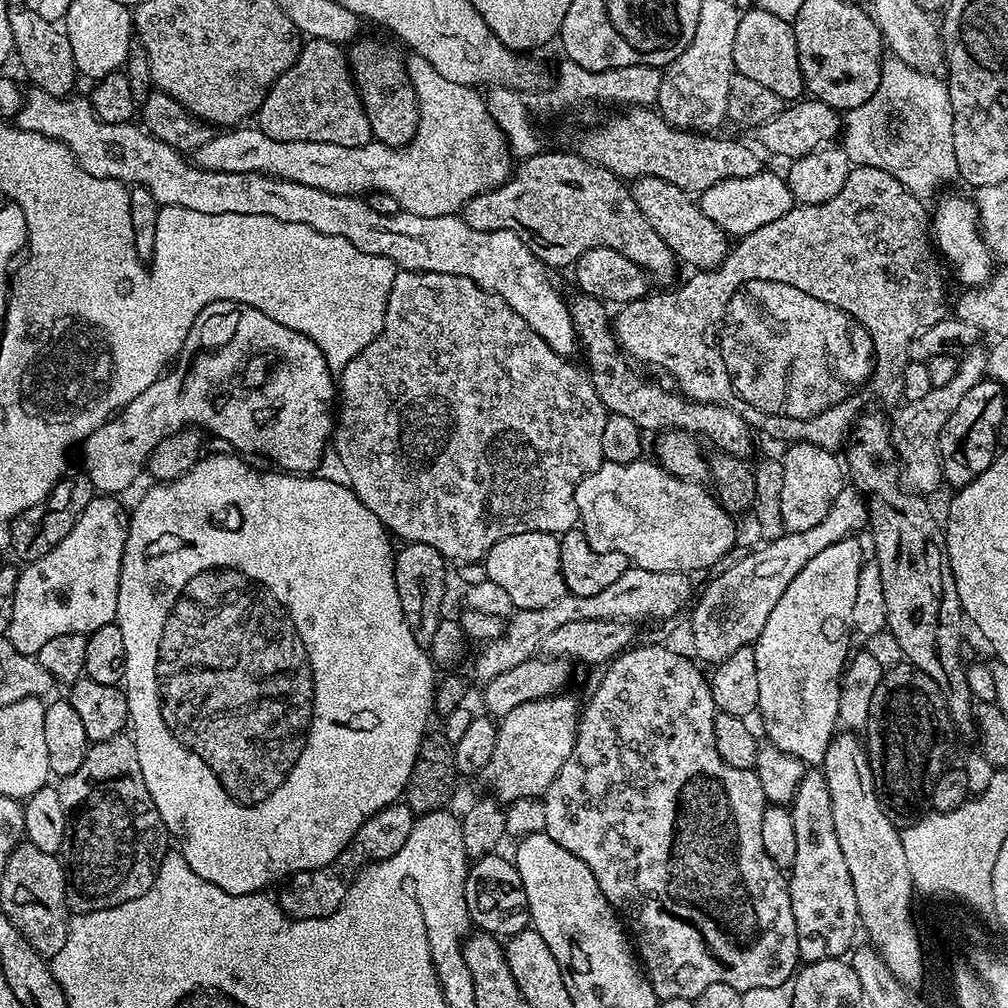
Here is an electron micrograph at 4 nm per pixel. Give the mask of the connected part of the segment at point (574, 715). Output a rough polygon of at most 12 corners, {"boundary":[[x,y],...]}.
{"boundary":[[569,694],[499,717],[482,779],[501,802],[540,798],[572,757]]}

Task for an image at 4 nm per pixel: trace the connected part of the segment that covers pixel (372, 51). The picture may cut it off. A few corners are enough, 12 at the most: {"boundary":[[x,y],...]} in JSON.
{"boundary":[[357,38],[346,55],[372,139],[403,148],[418,98],[401,49]]}

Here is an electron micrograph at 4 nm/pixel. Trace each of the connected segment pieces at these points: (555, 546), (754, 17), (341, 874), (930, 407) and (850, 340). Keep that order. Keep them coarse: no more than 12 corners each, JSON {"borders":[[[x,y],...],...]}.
{"borders":[[[510,534],[483,561],[513,609],[565,595],[560,541]],[[753,6],[732,67],[795,102],[805,95],[789,21]],[[381,806],[334,862],[279,885],[294,920],[334,914],[361,868],[398,854],[417,813]],[[968,350],[946,386],[891,417],[902,480],[929,494],[945,483],[940,435],[985,379],[988,353]],[[782,283],[734,298],[742,396],[797,423],[864,378],[847,315]]]}

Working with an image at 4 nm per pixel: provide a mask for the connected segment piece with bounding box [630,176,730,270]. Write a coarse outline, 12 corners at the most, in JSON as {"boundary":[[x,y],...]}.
{"boundary":[[641,176],[630,191],[646,222],[692,270],[727,258],[728,233],[689,193]]}

